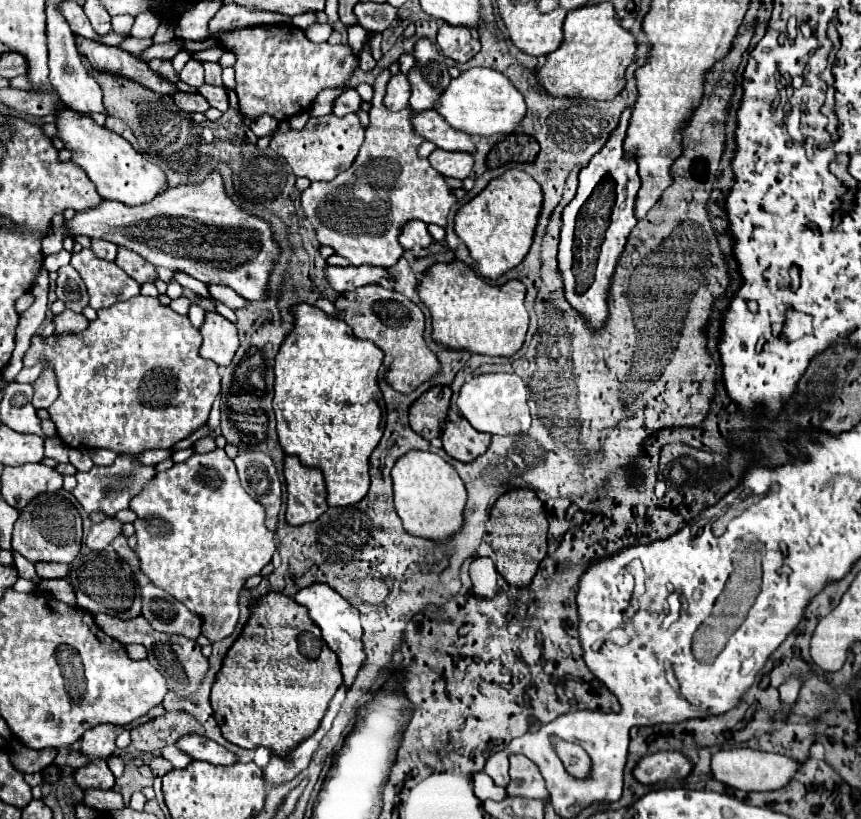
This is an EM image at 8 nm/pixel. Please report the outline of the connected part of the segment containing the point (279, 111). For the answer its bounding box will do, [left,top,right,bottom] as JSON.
[214,25,356,121]

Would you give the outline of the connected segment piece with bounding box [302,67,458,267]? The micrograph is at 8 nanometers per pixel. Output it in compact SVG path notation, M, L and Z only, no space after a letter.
M386 67L372 85L374 97L372 97L372 109L370 109L370 125L366 129L366 141L360 147L360 155L356 157L354 165L344 173L340 173L334 181L316 181L302 193L302 209L308 221L314 225L318 241L322 245L330 245L332 249L336 249L336 253L346 257L352 265L382 265L382 267L396 265L404 253L398 241L402 233L402 225L406 225L412 219L420 219L424 223L446 227L448 213L458 201L452 193L452 187L446 183L446 179L432 169L428 159L418 155L418 147L424 141L424 137L414 133L414 127L410 125L410 113L414 111L386 109L382 99L386 95L386 85L390 77L392 77L390 69Z

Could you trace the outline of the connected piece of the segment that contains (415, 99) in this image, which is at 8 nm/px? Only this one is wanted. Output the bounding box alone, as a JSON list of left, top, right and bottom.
[408,39,452,111]

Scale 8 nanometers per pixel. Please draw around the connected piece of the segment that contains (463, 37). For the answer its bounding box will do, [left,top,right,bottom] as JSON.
[438,25,480,63]

